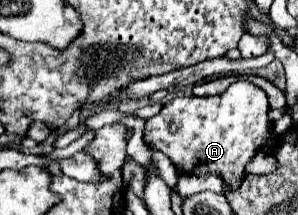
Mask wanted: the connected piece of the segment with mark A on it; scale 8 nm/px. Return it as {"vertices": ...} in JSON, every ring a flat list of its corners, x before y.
{"vertices":[[238,80,218,96,210,98,190,96,166,102,156,116,146,120,144,144,164,152,182,174,220,174,220,178,224,178,224,192,226,194,236,192,240,190,246,178,246,164,250,164,258,154,258,150,264,148,264,142,268,142,268,134,272,132,272,120,268,112,270,106,264,90,260,90,248,80]]}

